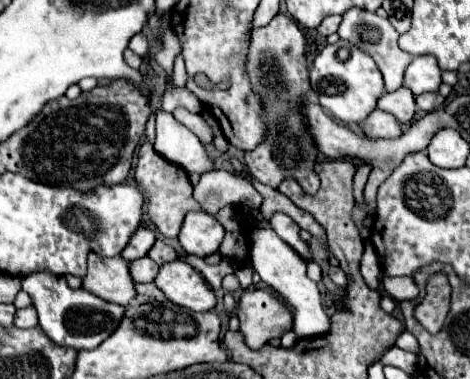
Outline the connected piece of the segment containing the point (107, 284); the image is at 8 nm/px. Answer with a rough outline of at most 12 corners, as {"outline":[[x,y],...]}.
{"outline":[[89,255],[83,289],[127,307],[135,297],[129,263]]}

